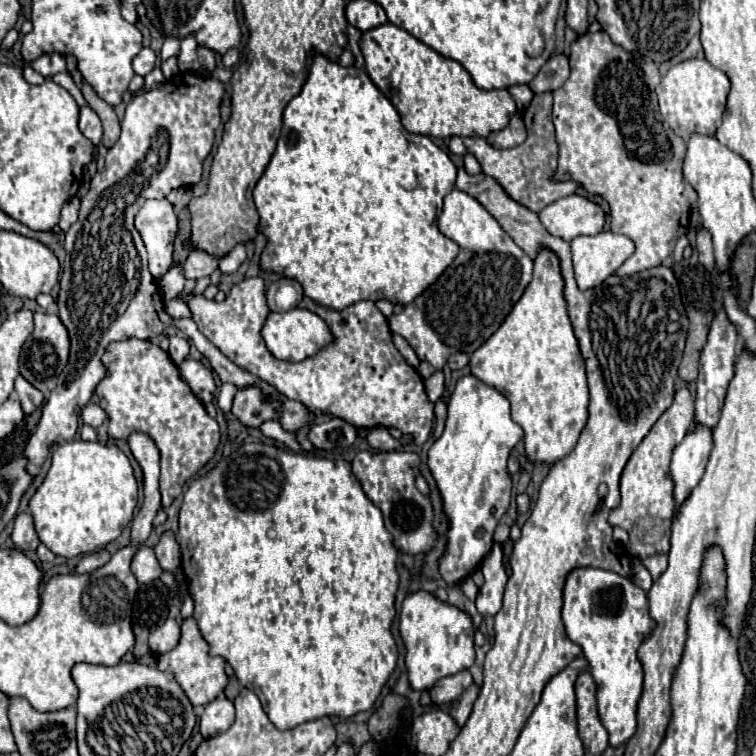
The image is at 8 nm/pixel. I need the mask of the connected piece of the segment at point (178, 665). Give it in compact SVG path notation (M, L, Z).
M193 618L183 620L181 624L181 640L177 644L177 648L173 648L171 652L159 656L157 666L163 670L173 672L175 680L179 682L179 686L183 688L183 692L187 694L187 698L191 700L193 706L205 706L211 700L215 700L227 686L227 674L225 674L225 660L219 656L209 656L209 644L205 642L205 638L201 636L197 624Z

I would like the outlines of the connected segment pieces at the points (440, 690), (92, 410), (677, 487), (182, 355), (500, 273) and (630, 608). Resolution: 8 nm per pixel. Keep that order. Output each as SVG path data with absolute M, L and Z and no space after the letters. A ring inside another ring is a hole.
M455 674L455 676L447 676L443 680L439 680L439 684L435 684L435 688L429 692L431 700L435 704L445 704L445 702L453 702L455 698L461 696L461 692L471 684L471 674Z
M87 404L87 406L81 410L81 418L83 418L85 424L97 428L97 426L101 426L101 424L107 420L107 414L103 412L101 406L97 406L97 404Z
M709 428L689 430L683 442L675 448L673 458L671 458L671 468L669 468L669 476L673 480L675 512L691 496L693 488L699 484L703 476L703 468L707 466L709 452L711 452Z
M177 336L169 338L169 342L171 342L171 346L169 346L168 353L171 356L171 360L175 364L181 364L189 354L189 342L185 338L177 338Z
M457 188L445 196L443 212L437 218L437 228L459 246L459 254L433 286L429 286L411 304L403 306L401 314L393 314L389 318L389 328L391 332L401 334L411 344L419 360L427 360L435 368L443 368L451 354L473 354L493 332L497 332L497 328L509 316L513 306L523 296L527 284L531 282L533 260L513 242L511 236L507 236L507 232L497 224L497 220L473 196Z
M577 568L567 576L563 590L563 622L569 638L581 646L589 672L597 684L597 710L601 724L609 732L609 746L619 748L637 728L635 704L643 684L637 648L655 622L649 616L647 594L629 578L609 570Z

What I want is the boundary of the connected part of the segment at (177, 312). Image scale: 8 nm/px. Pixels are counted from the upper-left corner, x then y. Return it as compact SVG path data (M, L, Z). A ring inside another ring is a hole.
M173 298L165 304L165 312L171 316L171 318L189 318L191 316L191 310L187 306L187 302L183 302L181 298Z

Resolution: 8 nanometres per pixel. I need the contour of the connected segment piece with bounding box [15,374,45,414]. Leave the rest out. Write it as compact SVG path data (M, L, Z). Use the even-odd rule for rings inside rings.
M21 374L15 378L15 392L19 396L19 402L21 402L25 414L35 412L35 408L45 400L45 396L35 386L31 386Z

